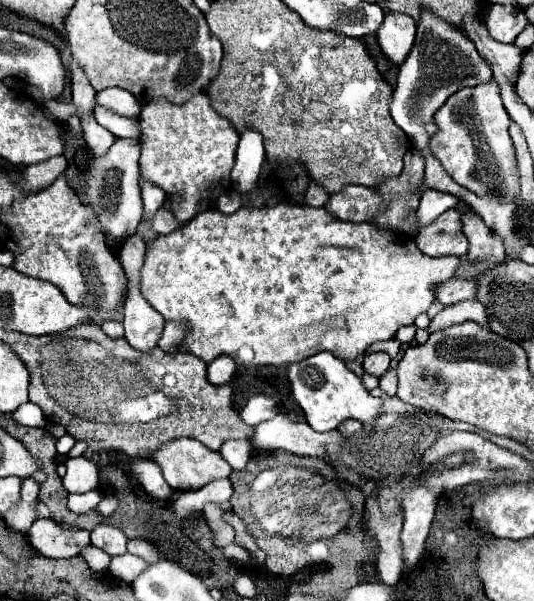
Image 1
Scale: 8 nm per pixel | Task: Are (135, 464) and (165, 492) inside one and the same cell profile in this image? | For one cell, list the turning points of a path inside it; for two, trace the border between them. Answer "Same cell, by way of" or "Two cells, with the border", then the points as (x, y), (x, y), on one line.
Same cell, by way of (149, 474), (160, 492)

